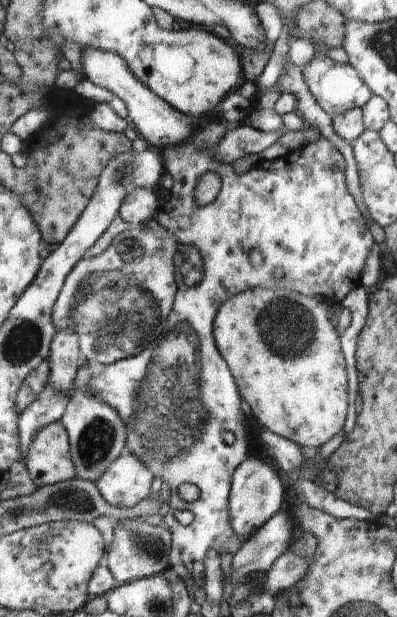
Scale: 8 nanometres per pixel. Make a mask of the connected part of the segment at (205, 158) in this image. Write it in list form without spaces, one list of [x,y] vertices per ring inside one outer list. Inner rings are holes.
[[[207,123],[185,142],[160,150],[164,169],[169,171],[174,182],[170,189],[170,201],[158,208],[153,219],[176,237],[179,247],[190,245],[197,248],[204,261],[204,278],[191,287],[182,280],[180,269],[183,254],[178,249],[173,258],[178,290],[163,333],[159,335],[159,343],[151,343],[133,357],[107,364],[99,376],[87,382],[90,392],[110,405],[123,420],[130,453],[137,456],[154,477],[170,485],[170,510],[163,519],[163,525],[172,535],[169,561],[171,565],[183,563],[195,581],[204,579],[204,559],[209,547],[214,547],[220,555],[229,553],[228,549],[235,543],[234,531],[228,520],[228,495],[234,471],[247,459],[249,451],[249,427],[241,410],[243,398],[214,340],[213,324],[219,306],[232,291],[265,287],[289,287],[304,296],[313,295],[325,299],[329,304],[340,304],[352,289],[361,285],[361,269],[375,242],[363,214],[347,191],[345,160],[328,139],[321,136],[318,141],[302,145],[277,159],[263,159],[248,172],[237,175],[232,164],[217,159],[218,145],[229,129],[229,125]],[[207,172],[219,175],[222,184],[215,201],[202,206],[194,199],[194,189],[199,176]],[[251,251],[259,251],[264,257],[259,269],[251,265]],[[277,267],[283,269],[280,279],[273,276]],[[225,431],[235,435],[232,445],[223,441],[221,433]],[[185,482],[195,483],[201,489],[200,498],[194,502],[184,502],[179,498],[177,487]],[[176,509],[193,511],[192,523],[188,526],[179,524],[173,516]]]

